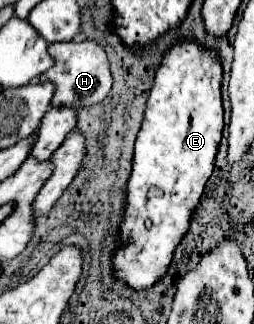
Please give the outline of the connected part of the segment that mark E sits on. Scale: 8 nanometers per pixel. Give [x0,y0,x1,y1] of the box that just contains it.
[113,40,223,290]

